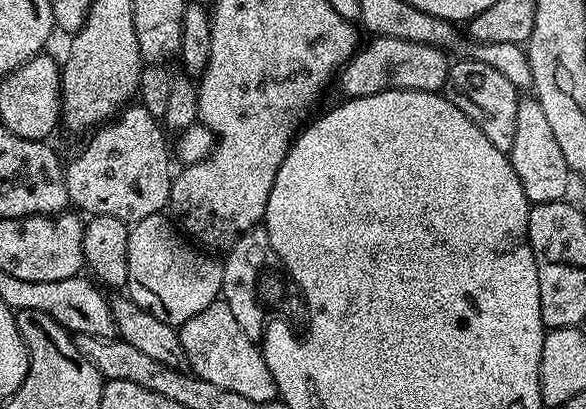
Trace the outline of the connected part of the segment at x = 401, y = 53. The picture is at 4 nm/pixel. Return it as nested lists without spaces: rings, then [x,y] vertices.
[[[386,37],[368,38],[369,42],[362,44],[349,60],[348,65],[342,68],[339,74],[341,89],[346,98],[366,97],[383,91],[423,91],[424,93],[436,93],[444,90],[445,81],[449,77],[450,58],[442,50],[433,45],[420,45],[419,43],[407,43],[407,39],[387,39]]]

